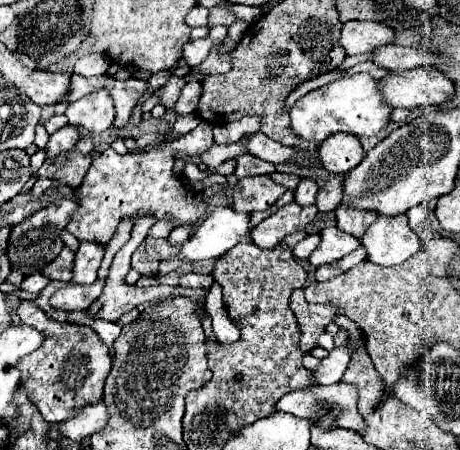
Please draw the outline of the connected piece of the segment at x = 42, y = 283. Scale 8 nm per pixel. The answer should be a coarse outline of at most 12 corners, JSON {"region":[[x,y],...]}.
{"region":[[39,271],[27,275],[19,287],[29,293],[39,293],[47,287]]}

